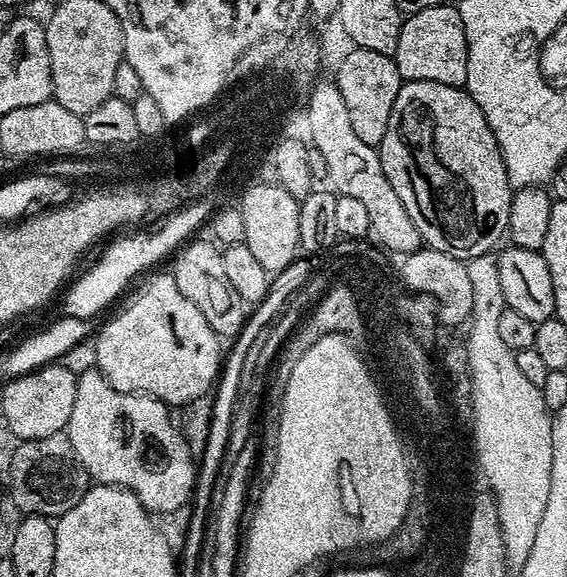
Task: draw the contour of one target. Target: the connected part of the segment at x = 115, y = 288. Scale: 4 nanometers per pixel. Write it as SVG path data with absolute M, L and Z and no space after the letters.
M134 233L117 236L95 261L94 265L81 273L67 286L63 292L63 314L71 319L93 320L104 310L128 285L128 283L146 267L156 264L165 258L165 251L154 241L152 234Z

